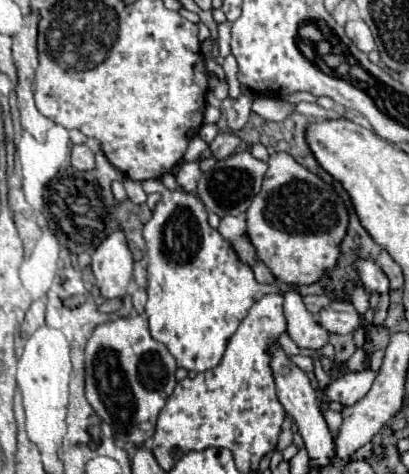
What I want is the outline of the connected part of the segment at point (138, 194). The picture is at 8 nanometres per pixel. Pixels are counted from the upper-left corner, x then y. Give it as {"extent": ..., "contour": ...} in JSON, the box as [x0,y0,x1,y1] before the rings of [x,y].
{"extent":[122,177,146,203],"contour":[[[126,177],[122,183],[124,183],[126,193],[128,193],[128,199],[130,199],[132,203],[144,203],[144,201],[146,201],[146,193],[144,193],[140,181],[132,181],[132,179]]]}

